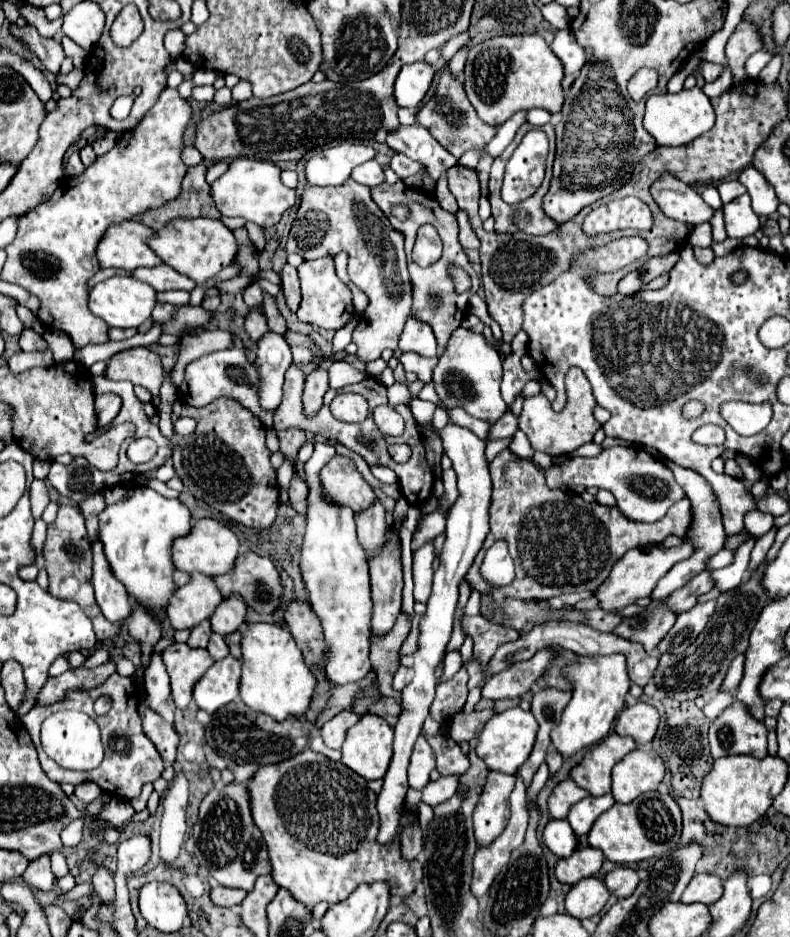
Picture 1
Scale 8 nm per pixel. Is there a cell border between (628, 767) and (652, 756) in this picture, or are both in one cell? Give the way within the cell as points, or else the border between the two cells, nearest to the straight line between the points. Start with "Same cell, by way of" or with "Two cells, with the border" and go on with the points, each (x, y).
Same cell, by way of (638, 760)

